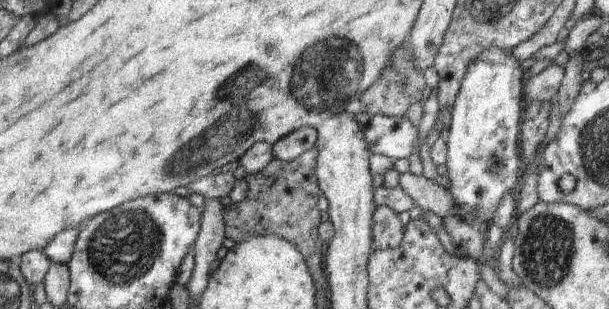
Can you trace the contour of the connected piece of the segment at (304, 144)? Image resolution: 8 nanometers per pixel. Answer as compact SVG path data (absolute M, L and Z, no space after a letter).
M303 127L290 132L285 138L273 145L274 156L284 161L292 161L316 146L318 130Z

